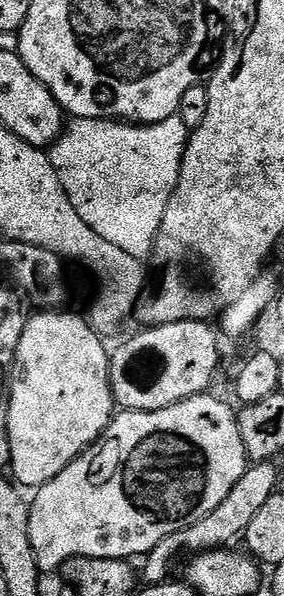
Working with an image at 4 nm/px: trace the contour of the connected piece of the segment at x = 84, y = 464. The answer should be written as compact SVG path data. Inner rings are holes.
M209 392L200 393L196 397L189 397L160 411L148 411L147 413L115 412L110 419L110 426L80 456L72 459L72 463L68 463L68 467L64 467L64 471L60 471L60 475L56 475L56 479L48 479L37 486L38 494L32 497L30 501L28 535L32 538L32 551L36 551L36 563L40 572L44 575L58 573L66 562L74 558L118 561L133 559L132 557L138 556L141 558L150 553L152 547L156 547L156 543L160 543L160 539L164 539L184 527L192 527L200 519L204 519L204 515L216 511L216 507L220 507L220 503L224 503L228 491L232 491L232 487L236 487L236 483L240 483L240 475L244 475L244 471L248 467L248 458L244 439L240 439L240 427L238 426L235 406L225 405L220 398L210 396Z

